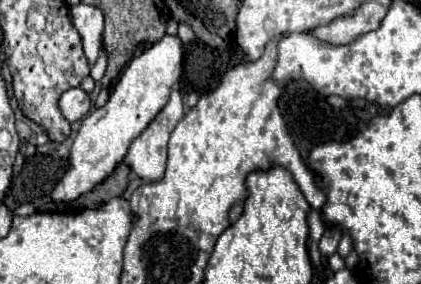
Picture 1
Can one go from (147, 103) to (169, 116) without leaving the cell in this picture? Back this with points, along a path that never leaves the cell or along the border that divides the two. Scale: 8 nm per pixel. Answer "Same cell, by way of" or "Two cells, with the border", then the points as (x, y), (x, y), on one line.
Two cells, with the border (123, 161), (130, 144), (140, 136), (148, 127), (148, 124), (160, 113), (160, 110), (166, 106), (171, 96), (171, 91), (175, 87)

